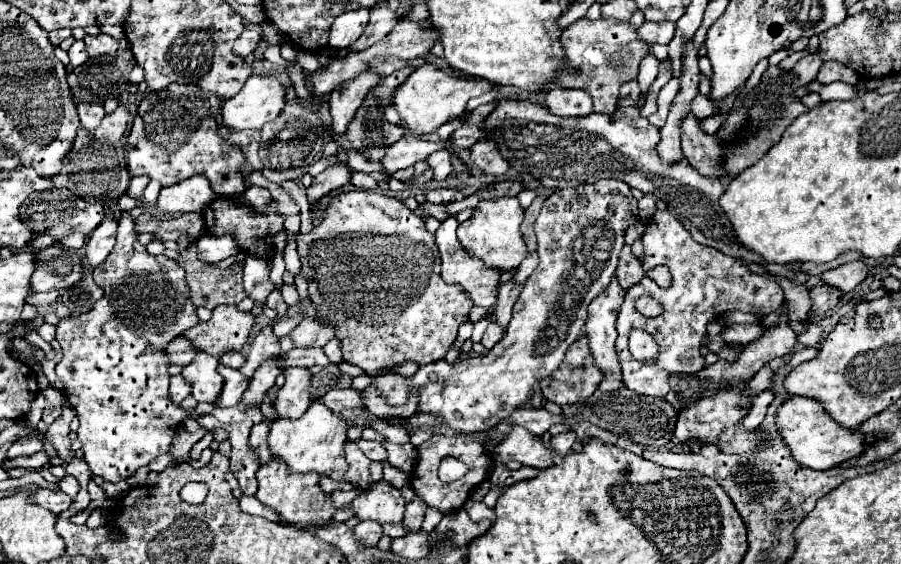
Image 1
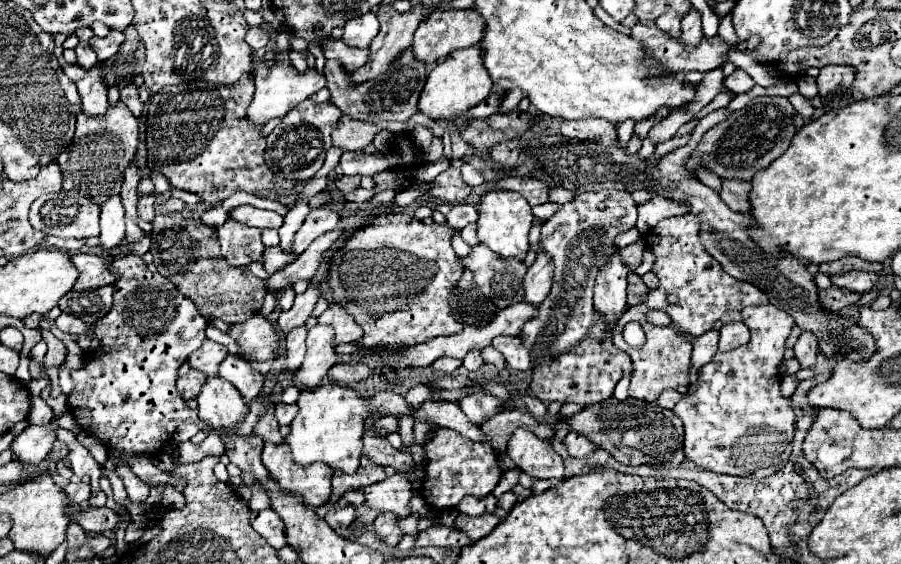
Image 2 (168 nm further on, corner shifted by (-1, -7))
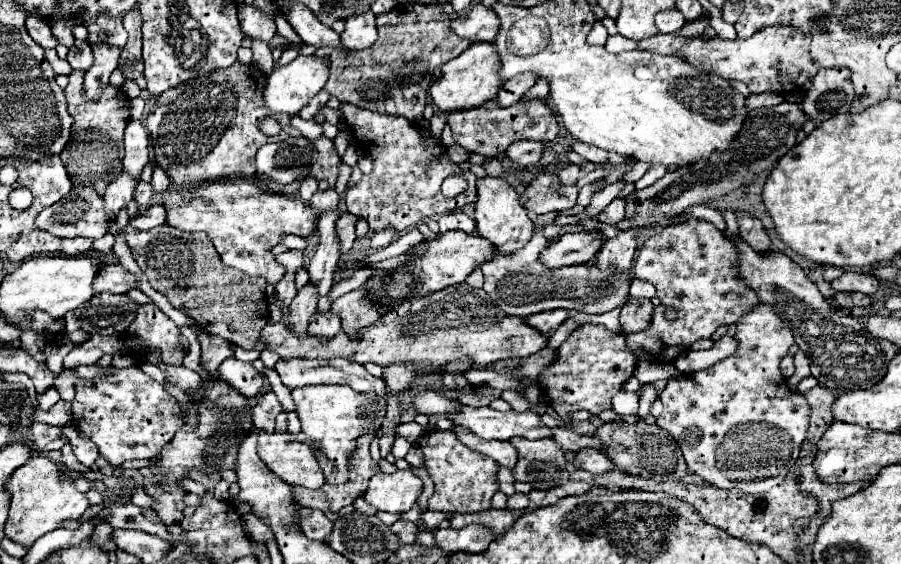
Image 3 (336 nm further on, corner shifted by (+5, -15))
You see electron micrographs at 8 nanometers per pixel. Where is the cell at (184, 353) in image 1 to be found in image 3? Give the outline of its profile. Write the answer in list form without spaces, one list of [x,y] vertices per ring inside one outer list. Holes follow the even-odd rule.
[[[200,332],[200,344],[202,344],[202,360],[200,360],[200,366],[206,368],[210,374],[216,372],[216,368],[232,356],[232,348],[230,348],[230,342],[220,338],[220,336],[214,336],[214,334],[208,334],[208,332]]]

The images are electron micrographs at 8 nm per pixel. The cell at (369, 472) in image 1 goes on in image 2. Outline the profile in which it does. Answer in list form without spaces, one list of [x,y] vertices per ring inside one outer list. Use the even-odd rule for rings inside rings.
[[[336,474],[332,478],[332,494],[330,494],[330,502],[338,502],[348,490],[360,490],[370,486],[368,480],[364,480],[364,476],[354,474],[354,476],[346,476],[346,474]]]

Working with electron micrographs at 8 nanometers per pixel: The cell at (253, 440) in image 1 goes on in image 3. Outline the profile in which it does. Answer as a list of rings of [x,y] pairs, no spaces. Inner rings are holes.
[[[272,390],[266,392],[264,396],[260,396],[258,404],[252,410],[254,426],[260,428],[260,430],[264,430],[264,432],[268,432],[268,434],[272,434],[274,432],[274,420],[276,420],[276,416],[280,412],[282,412],[282,406],[280,406],[276,394]]]

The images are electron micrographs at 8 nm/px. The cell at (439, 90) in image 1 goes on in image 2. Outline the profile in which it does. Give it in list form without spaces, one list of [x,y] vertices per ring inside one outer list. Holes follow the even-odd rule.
[[[470,46],[452,52],[442,64],[436,64],[426,80],[426,86],[420,94],[418,108],[424,112],[428,118],[454,118],[464,114],[466,110],[478,106],[482,100],[488,98],[492,90],[492,80],[480,60],[480,46]]]

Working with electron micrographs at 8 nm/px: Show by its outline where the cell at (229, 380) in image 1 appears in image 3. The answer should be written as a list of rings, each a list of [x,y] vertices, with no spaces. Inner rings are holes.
[[[228,358],[220,364],[218,378],[246,398],[254,398],[264,386],[264,376],[256,372],[248,362],[240,362],[236,358]]]

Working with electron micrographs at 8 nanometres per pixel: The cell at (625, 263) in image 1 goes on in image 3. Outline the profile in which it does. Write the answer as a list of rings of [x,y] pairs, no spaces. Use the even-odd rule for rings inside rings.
[[[630,296],[628,302],[620,310],[620,326],[624,332],[642,330],[652,316],[654,304],[648,298],[634,298]]]

